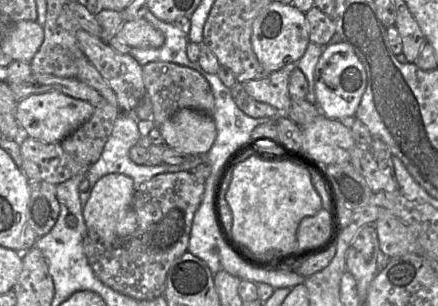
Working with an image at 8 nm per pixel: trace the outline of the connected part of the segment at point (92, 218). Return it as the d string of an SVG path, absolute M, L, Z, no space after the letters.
M112 173L100 178L91 190L90 198L83 208L88 232L96 234L105 245L112 245L133 234L137 229L137 217L133 207L136 183L124 174Z

